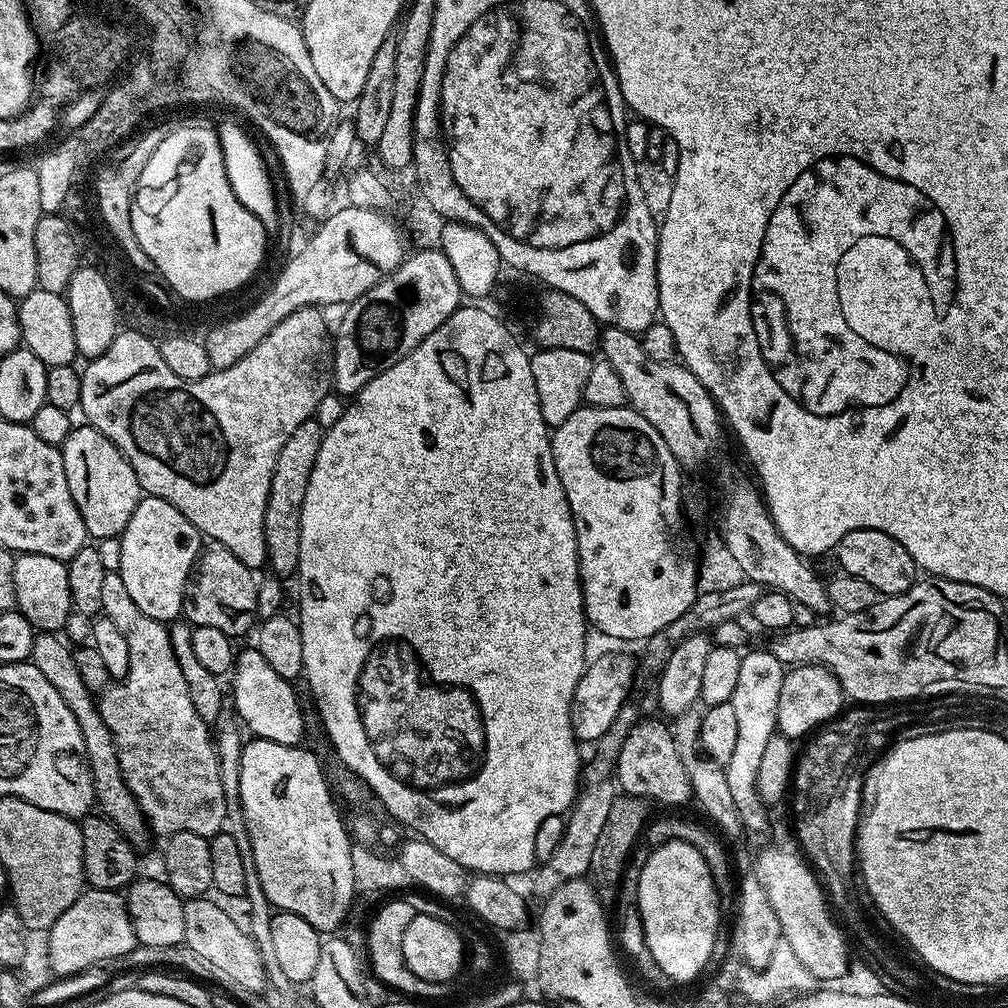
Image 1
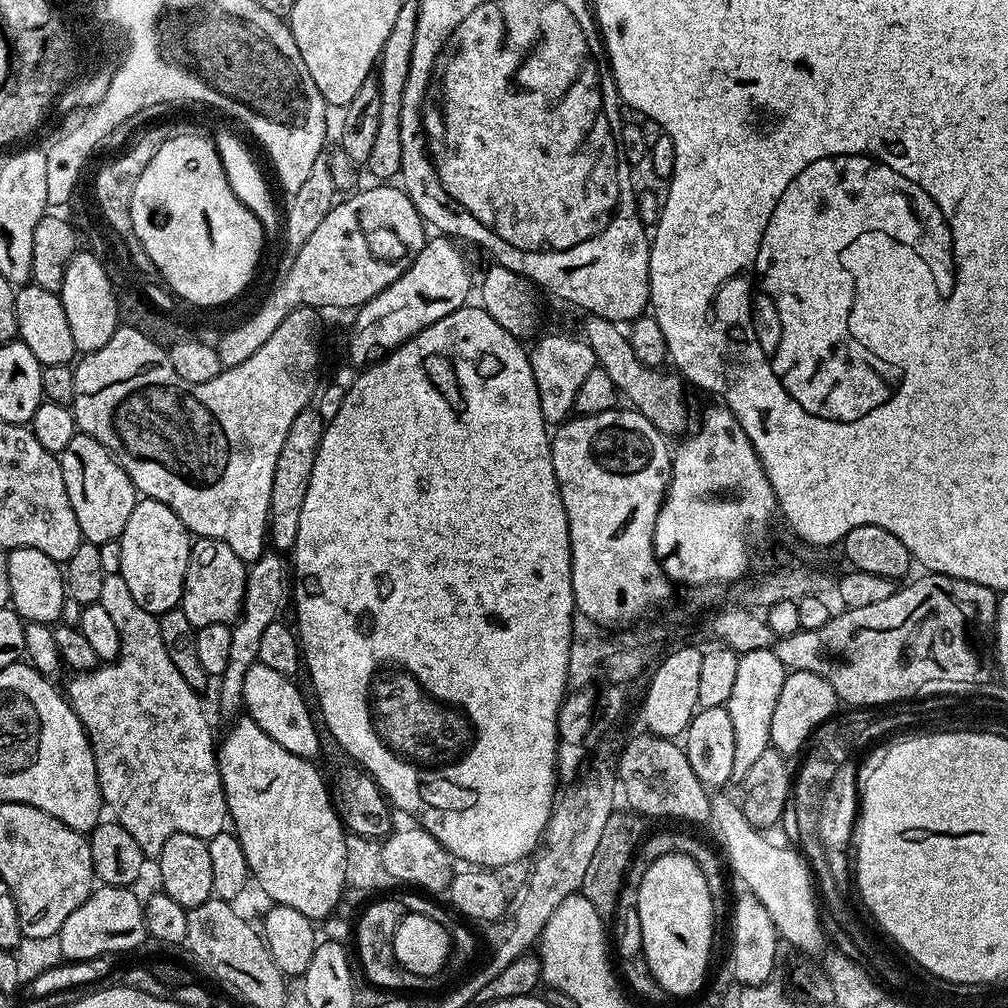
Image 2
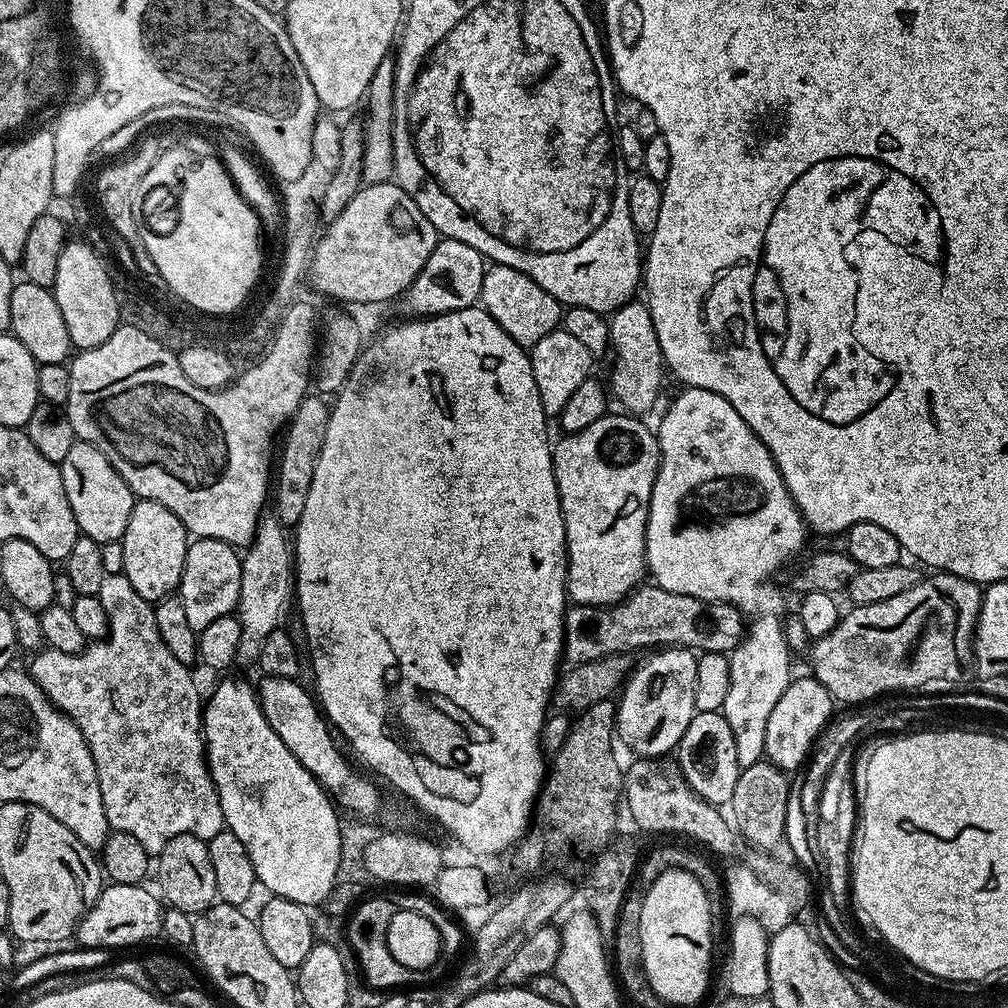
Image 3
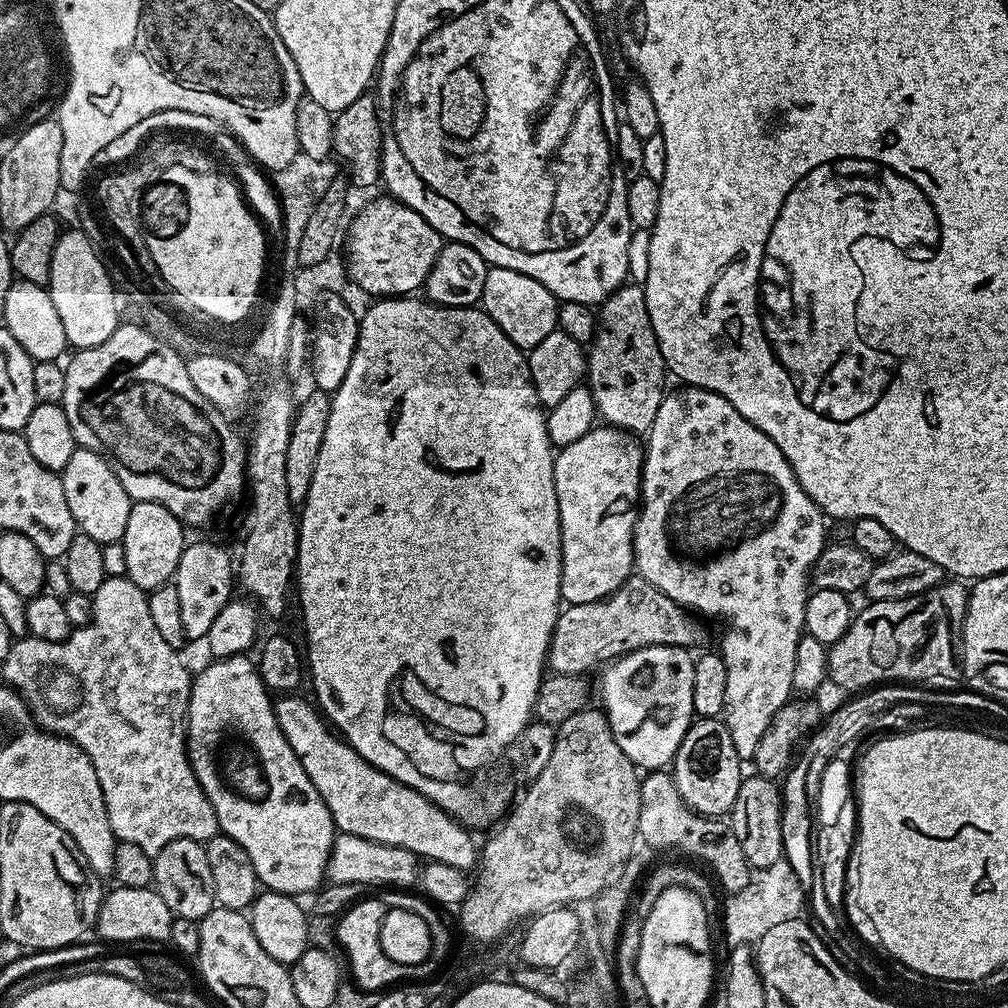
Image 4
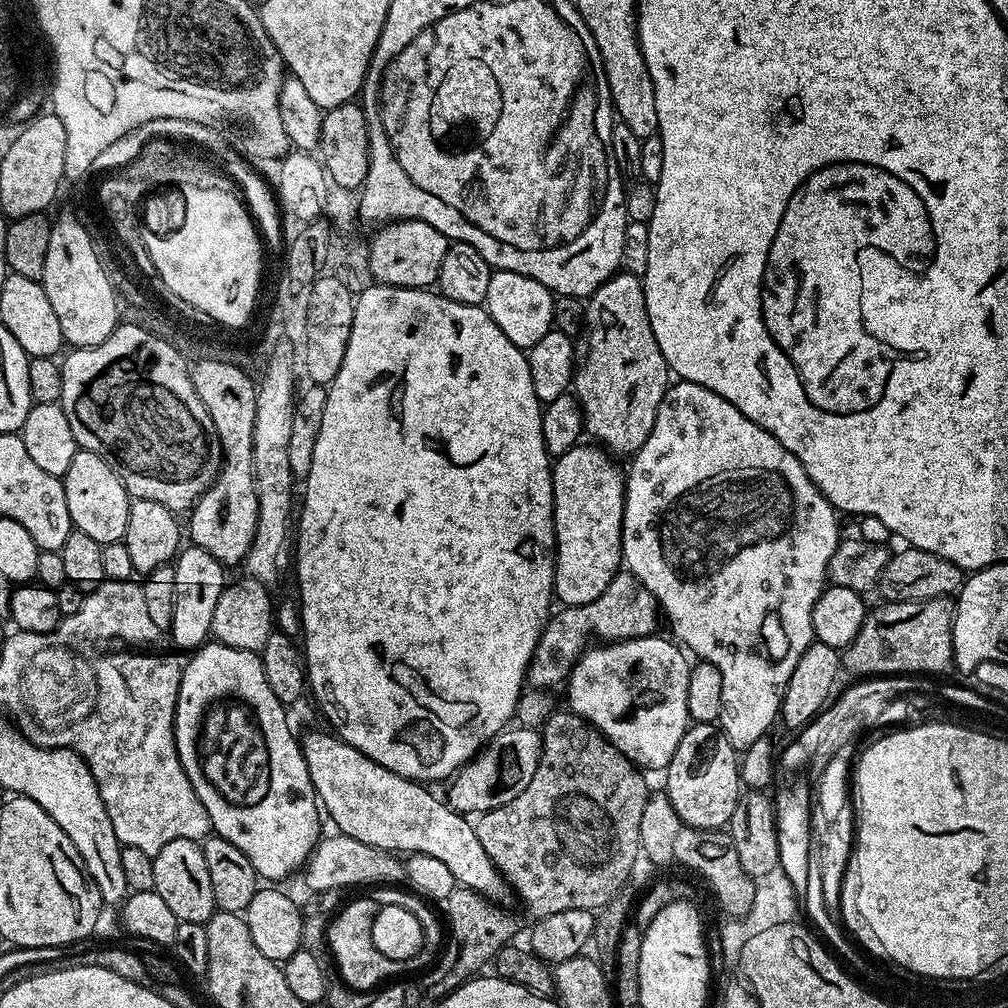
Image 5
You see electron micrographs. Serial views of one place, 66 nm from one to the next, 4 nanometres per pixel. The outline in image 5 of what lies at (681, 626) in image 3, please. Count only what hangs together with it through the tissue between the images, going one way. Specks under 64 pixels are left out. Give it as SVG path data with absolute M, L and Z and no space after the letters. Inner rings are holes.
M621 570L615 578L594 598L594 602L579 604L573 608L564 606L545 624L538 638L538 646L528 663L527 683L533 689L555 689L555 684L563 685L572 672L577 660L586 649L596 642L615 642L633 640L639 636L651 636L657 631L656 619L661 619L660 604L642 586L642 582L633 572ZM557 615L557 616L556 616ZM592 636L596 640L592 640ZM592 640L592 641L591 641Z

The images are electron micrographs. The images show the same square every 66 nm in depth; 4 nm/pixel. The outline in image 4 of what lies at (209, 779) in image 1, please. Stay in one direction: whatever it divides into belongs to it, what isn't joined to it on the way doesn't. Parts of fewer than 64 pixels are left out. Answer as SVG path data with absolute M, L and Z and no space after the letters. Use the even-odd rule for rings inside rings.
M110 576L102 582L102 586L98 586L95 596L92 597L92 621L89 624L75 629L72 635L62 642L49 645L45 640L40 640L31 634L17 639L2 666L3 683L15 688L27 700L28 707L31 708L32 715L36 717L40 727L55 732L57 736L67 736L90 758L94 766L94 774L98 774L98 786L102 786L106 814L110 818L110 830L116 835L117 841L134 842L134 846L142 846L142 850L146 850L146 854L153 858L159 854L162 846L170 846L170 842L178 838L207 842L220 832L220 823L214 814L214 806L210 806L210 798L206 798L188 757L188 703L194 676L191 671L188 673L187 666L180 661L180 655L177 649L170 646L170 642L163 640L162 634L158 634L154 626L154 618L150 618L148 592L134 586L134 582L127 576Z

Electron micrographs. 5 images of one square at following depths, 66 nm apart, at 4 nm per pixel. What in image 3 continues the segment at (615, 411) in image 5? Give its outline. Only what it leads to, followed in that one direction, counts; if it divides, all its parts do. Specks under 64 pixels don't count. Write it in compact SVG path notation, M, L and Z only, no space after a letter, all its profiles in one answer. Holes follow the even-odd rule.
M633 298L628 303L617 308L611 313L608 320L608 339L610 341L610 352L612 356L612 384L610 380L610 392L621 404L623 411L628 414L644 414L656 404L660 396L660 379L666 376L666 365L662 346L658 346L658 334L654 330L654 318L650 318L650 310L643 299Z

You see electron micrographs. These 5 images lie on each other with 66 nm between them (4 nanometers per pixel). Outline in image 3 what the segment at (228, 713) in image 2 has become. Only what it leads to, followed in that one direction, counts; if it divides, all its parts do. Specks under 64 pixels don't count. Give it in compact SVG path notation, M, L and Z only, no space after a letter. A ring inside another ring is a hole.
M266 512L261 515L255 538L241 557L242 590L236 617L242 635L238 638L235 665L240 668L255 667L260 660L262 643L280 624L280 614L292 596L294 582L294 554L287 529L275 516Z

